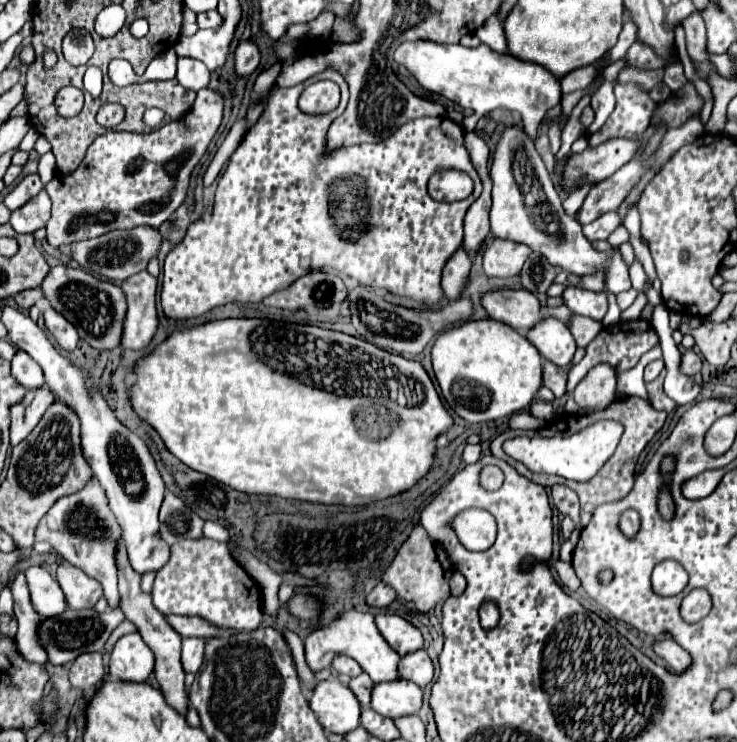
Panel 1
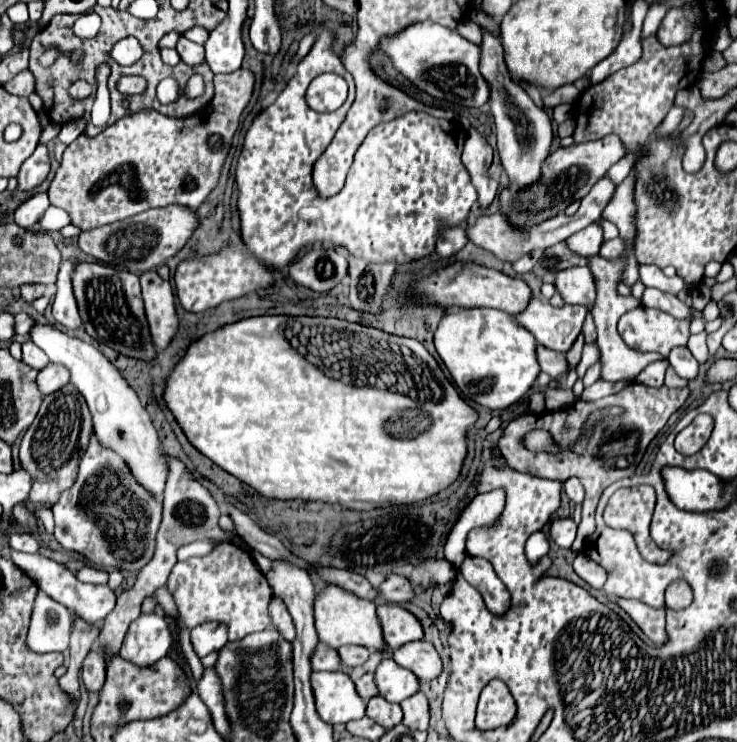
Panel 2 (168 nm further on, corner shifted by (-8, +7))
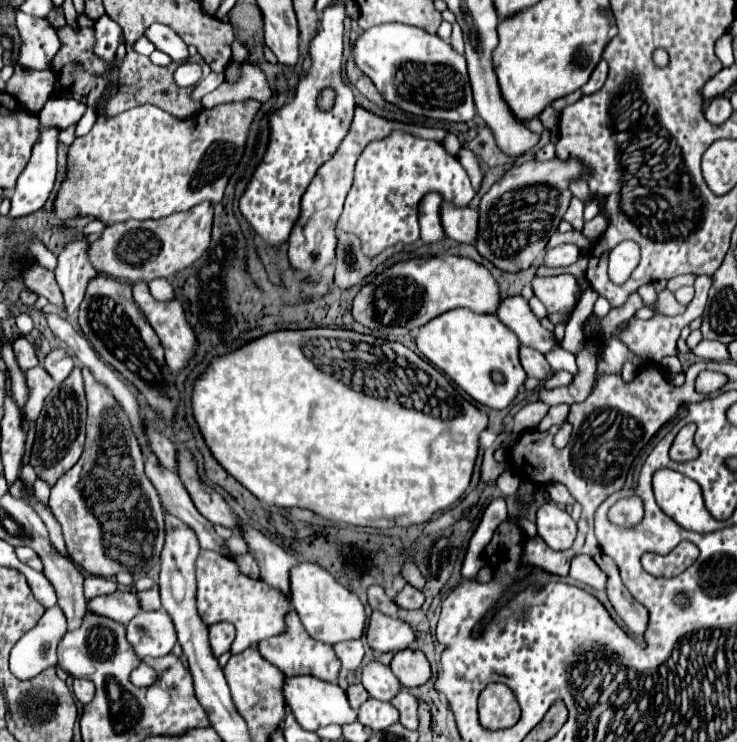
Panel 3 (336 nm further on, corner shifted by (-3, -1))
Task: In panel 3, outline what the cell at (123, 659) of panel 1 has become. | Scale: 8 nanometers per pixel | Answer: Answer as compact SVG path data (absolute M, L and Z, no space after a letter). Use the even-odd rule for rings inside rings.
M140 611L128 623L128 641L138 657L164 657L176 643L176 631L166 611Z

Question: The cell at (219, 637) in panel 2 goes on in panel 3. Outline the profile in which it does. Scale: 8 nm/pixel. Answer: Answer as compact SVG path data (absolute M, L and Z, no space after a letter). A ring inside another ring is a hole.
M224 621L224 623L216 623L210 627L210 645L212 645L212 651L216 657L230 651L234 635L236 635L236 629L232 623Z

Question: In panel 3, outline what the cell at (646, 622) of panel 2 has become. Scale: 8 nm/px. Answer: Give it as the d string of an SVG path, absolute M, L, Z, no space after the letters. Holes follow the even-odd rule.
M596 553L594 559L596 559L598 567L608 575L606 591L608 591L608 597L610 597L616 613L622 617L622 621L628 625L628 629L634 635L644 635L644 631L648 627L648 611L646 611L646 607L640 605L630 595L630 591L624 587L622 579L620 579L620 573L618 573L618 567L616 567L612 557L608 557L604 553Z

